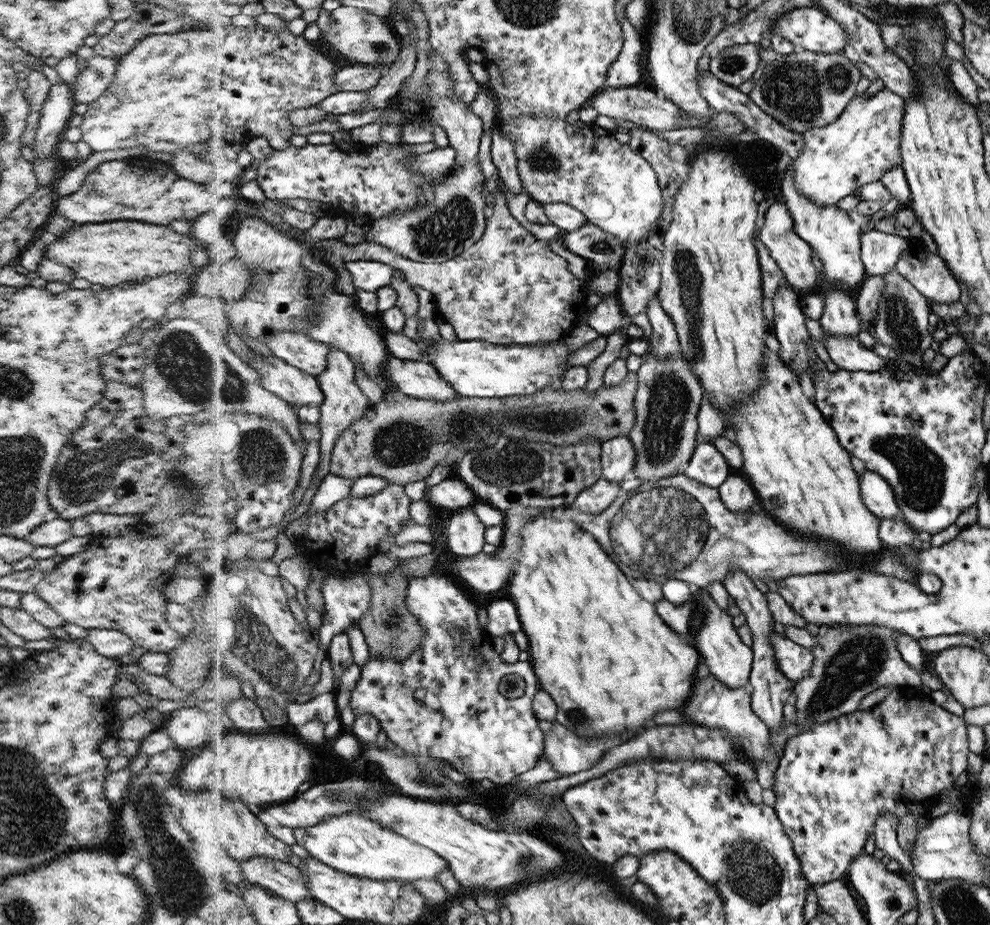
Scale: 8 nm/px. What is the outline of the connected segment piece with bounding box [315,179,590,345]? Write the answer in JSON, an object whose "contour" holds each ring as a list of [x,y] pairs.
{"contour":[[[492,179],[492,193],[495,196],[494,202],[494,213],[490,219],[488,219],[486,232],[483,234],[483,238],[480,238],[479,242],[476,242],[470,249],[464,250],[460,257],[454,258],[453,261],[448,262],[418,262],[412,260],[411,258],[406,258],[404,255],[398,254],[394,249],[388,248],[375,241],[363,241],[360,244],[349,245],[345,243],[342,239],[324,239],[316,242],[316,246],[324,248],[326,257],[334,255],[334,253],[340,255],[342,259],[346,262],[349,261],[359,261],[359,260],[376,260],[378,262],[388,263],[394,268],[400,269],[404,272],[405,278],[410,281],[416,287],[422,287],[431,290],[436,295],[436,300],[438,301],[438,306],[440,310],[440,315],[447,320],[452,326],[454,326],[457,336],[460,339],[468,339],[469,341],[486,341],[489,343],[496,343],[497,345],[512,345],[512,344],[550,344],[550,342],[560,342],[564,336],[569,336],[572,329],[577,323],[580,323],[581,317],[590,310],[587,302],[587,294],[582,294],[584,292],[584,284],[582,280],[578,280],[570,270],[568,270],[568,262],[564,258],[560,258],[558,254],[554,253],[550,249],[550,240],[540,240],[534,235],[532,235],[524,226],[518,223],[518,220],[512,216],[510,210],[508,209],[508,203],[506,203],[506,197],[501,191],[500,187]]]}

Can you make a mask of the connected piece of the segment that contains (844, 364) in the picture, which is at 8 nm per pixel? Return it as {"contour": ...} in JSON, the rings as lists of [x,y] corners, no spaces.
{"contour":[[[824,330],[825,340],[822,341],[830,358],[837,364],[838,368],[846,370],[864,370],[876,372],[885,367],[886,360],[876,354],[872,348],[862,345],[857,336],[832,336]]]}

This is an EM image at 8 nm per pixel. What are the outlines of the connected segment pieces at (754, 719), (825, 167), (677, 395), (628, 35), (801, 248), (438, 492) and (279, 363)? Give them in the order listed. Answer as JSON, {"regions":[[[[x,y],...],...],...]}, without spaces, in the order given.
{"regions":[[[[708,675],[704,678],[696,679],[696,685],[692,687],[692,697],[683,705],[682,714],[688,718],[689,722],[704,726],[706,728],[718,728],[718,730],[728,730],[728,736],[736,744],[747,750],[748,758],[758,760],[757,781],[763,789],[772,788],[776,781],[776,770],[780,763],[780,757],[770,745],[771,730],[767,723],[763,721],[752,710],[751,691],[749,686],[728,687],[726,683],[716,679],[716,675]]],[[[885,89],[868,99],[856,94],[838,120],[804,132],[804,149],[793,160],[796,190],[818,206],[836,206],[842,198],[850,194],[856,195],[864,183],[880,181],[888,169],[892,169],[894,165],[902,166],[900,141],[903,140],[904,113],[904,100],[894,91]]],[[[682,350],[678,352],[678,357],[672,359],[660,359],[656,353],[649,351],[641,359],[641,367],[636,372],[639,388],[634,401],[637,422],[627,437],[632,442],[637,457],[632,478],[648,481],[678,475],[691,461],[699,430],[696,414],[704,399],[704,389]]],[[[627,5],[622,6],[622,18],[619,24],[623,30],[624,42],[618,58],[608,68],[607,82],[600,88],[600,92],[608,88],[634,87],[640,82],[640,54],[642,54],[642,41],[640,34],[627,18]]],[[[776,202],[765,211],[764,226],[760,232],[760,242],[766,245],[770,251],[770,256],[776,261],[776,264],[783,272],[784,280],[790,285],[796,287],[800,292],[806,292],[816,284],[818,272],[812,264],[812,248],[810,243],[800,237],[796,232],[795,221],[792,214],[788,211],[788,206],[784,202]]],[[[452,474],[439,485],[433,486],[426,500],[433,506],[454,512],[472,508],[479,501],[465,482],[458,478],[456,474]]],[[[256,355],[251,364],[263,378],[268,390],[298,406],[322,406],[326,396],[320,379],[290,365],[278,355]]]]}

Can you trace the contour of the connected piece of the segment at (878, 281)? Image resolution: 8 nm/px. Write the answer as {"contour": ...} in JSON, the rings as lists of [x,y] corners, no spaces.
{"contour":[[[868,275],[861,288],[856,292],[855,302],[860,330],[871,330],[877,315],[878,302],[884,294],[886,281],[882,275]]]}

